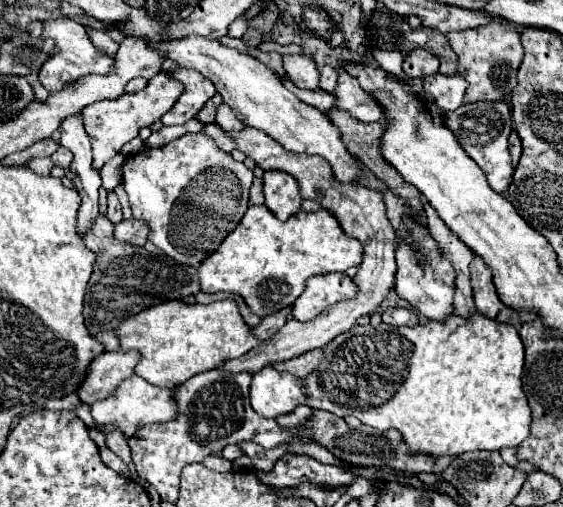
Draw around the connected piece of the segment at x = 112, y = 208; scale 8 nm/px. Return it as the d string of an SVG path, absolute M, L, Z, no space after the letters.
M108 193L108 213L106 213L106 217L108 217L110 221L114 221L114 223L120 223L120 221L122 221L120 203L118 203L118 199L116 199L114 193Z

